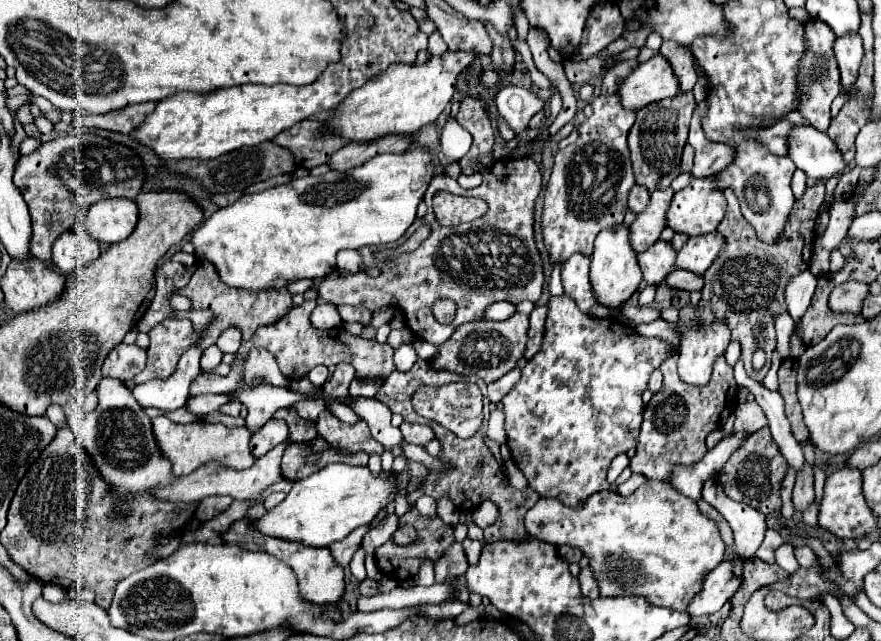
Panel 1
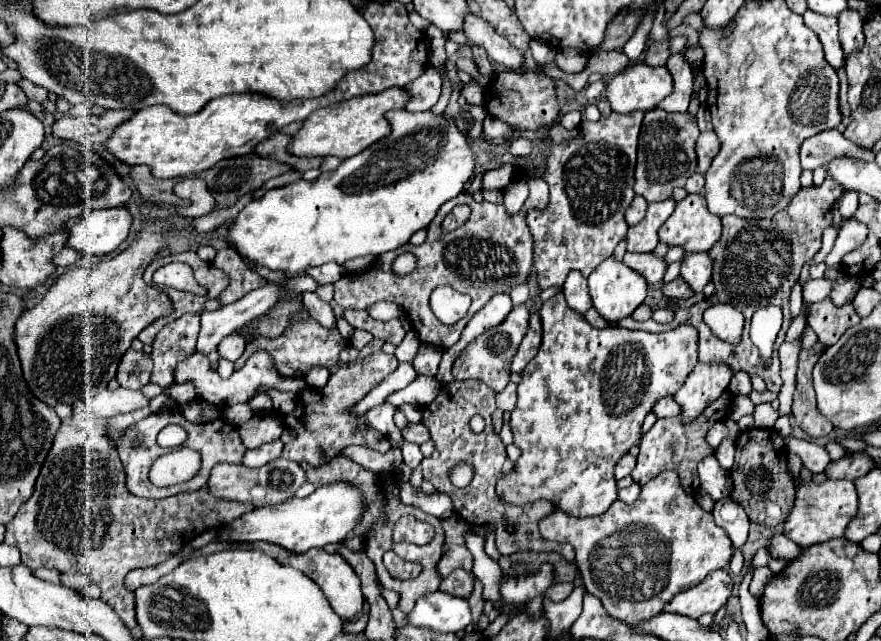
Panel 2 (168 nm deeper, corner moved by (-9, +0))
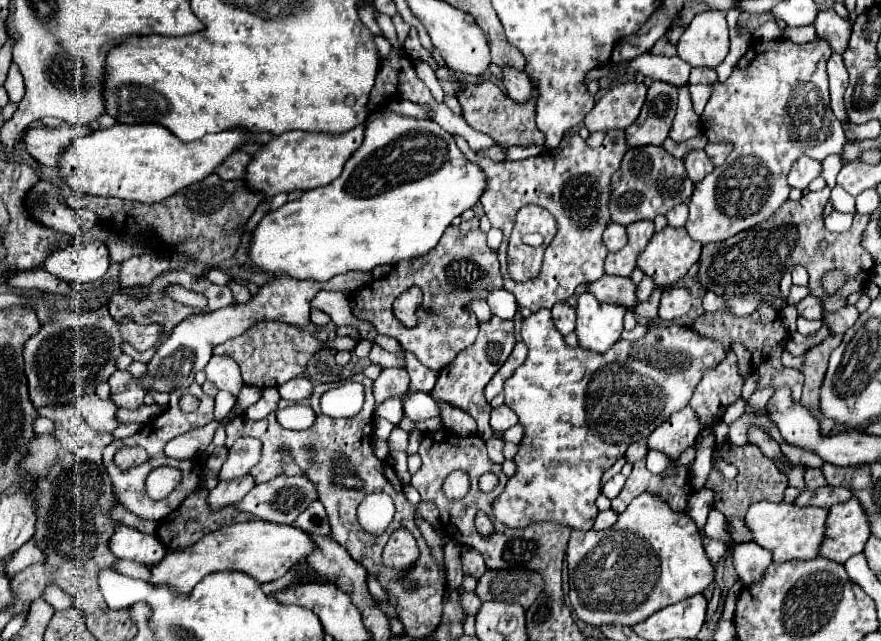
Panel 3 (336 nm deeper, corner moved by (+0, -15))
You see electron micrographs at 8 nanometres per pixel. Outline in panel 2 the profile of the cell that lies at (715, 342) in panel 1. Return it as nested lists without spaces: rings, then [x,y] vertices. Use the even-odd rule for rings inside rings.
[[[698,364],[684,386],[674,394],[674,400],[680,406],[682,422],[688,424],[696,420],[708,404],[722,396],[730,378],[732,372],[728,372],[724,364]]]

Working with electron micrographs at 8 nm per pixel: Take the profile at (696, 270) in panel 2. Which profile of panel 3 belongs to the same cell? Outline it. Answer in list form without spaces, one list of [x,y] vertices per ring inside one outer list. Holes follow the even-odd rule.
[[[669,287],[661,297],[659,317],[665,321],[673,321],[683,317],[691,309],[691,291],[687,287]]]

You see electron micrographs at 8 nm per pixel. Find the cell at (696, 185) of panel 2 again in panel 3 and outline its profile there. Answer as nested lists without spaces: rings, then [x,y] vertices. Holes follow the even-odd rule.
[[[679,203],[667,213],[667,221],[671,227],[683,227],[687,223],[687,205]]]

